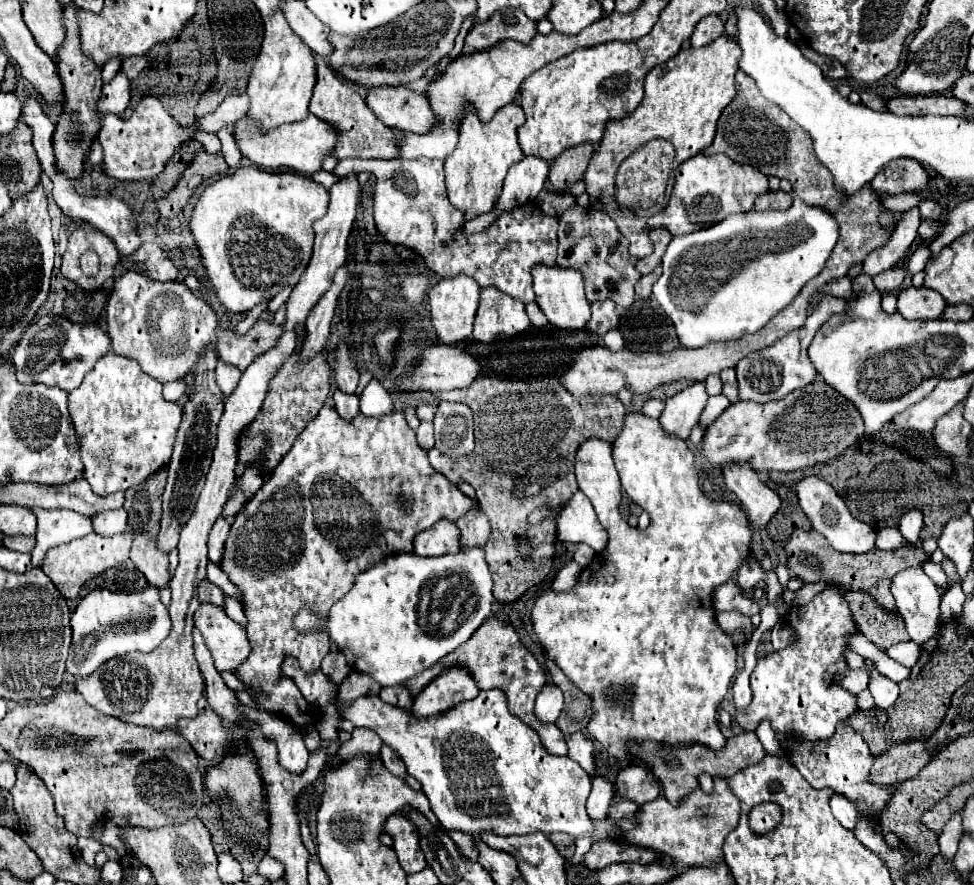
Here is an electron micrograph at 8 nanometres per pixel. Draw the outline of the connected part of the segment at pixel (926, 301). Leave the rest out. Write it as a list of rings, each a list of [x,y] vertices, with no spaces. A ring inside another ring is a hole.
[[[925,286],[903,288],[897,294],[897,312],[907,320],[935,320],[941,318],[947,302],[935,290],[927,290]]]

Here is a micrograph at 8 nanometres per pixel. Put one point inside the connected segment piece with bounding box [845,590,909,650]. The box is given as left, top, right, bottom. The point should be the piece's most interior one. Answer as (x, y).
(884, 630)

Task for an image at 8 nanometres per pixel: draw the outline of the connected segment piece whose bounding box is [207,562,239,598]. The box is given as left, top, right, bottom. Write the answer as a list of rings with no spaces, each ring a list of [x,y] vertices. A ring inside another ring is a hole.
[[[213,562],[207,564],[207,580],[213,582],[213,584],[217,584],[221,590],[225,590],[225,594],[229,594],[229,596],[233,596],[233,598],[239,596],[237,590],[233,588],[233,584],[229,582],[229,578],[225,576],[225,572],[223,572],[219,566],[215,566]]]

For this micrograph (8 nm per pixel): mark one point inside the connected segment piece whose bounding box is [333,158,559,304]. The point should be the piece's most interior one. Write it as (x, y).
(411, 208)

